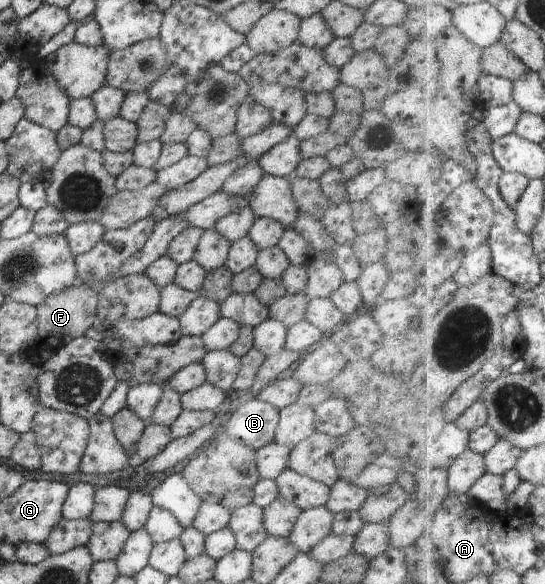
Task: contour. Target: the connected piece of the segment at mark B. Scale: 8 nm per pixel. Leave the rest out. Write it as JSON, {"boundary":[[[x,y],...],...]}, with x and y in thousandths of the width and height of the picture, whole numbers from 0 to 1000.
{"boundary":[[[468,680],[440,690],[411,738],[429,755],[472,771],[501,755],[510,717],[512,702]]]}

